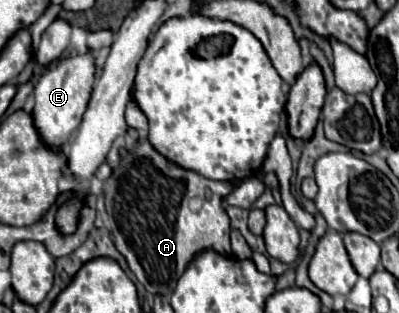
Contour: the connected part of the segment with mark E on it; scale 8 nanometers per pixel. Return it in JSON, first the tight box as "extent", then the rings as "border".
{"extent":[33,51,95,147],"border":[[[85,51],[83,55],[67,57],[55,63],[55,67],[47,69],[45,75],[35,85],[35,107],[33,107],[33,121],[39,129],[41,139],[49,147],[61,147],[69,141],[75,127],[81,123],[83,113],[87,109],[87,101],[91,97],[95,83],[95,55],[93,51]]]}

